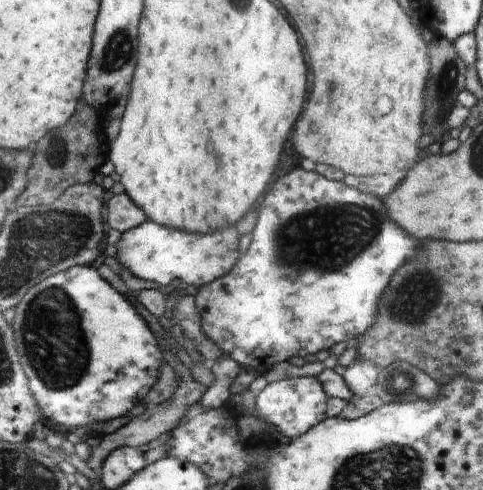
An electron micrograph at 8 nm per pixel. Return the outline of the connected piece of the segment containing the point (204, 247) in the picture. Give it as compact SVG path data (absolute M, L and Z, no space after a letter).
M148 219L121 234L116 245L116 259L134 276L161 286L166 286L178 278L186 284L202 287L232 271L239 258L240 236L234 226L226 226L210 234L194 234L162 228L160 224Z

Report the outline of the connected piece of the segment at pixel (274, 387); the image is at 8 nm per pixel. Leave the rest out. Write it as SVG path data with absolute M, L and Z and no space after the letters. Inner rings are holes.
M316 377L286 378L280 382L272 382L264 390L256 393L254 415L276 427L271 431L270 436L285 436L294 439L309 432L310 428L327 418L327 400L328 397L322 389L322 384Z

